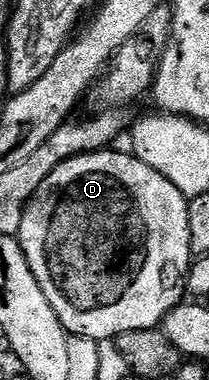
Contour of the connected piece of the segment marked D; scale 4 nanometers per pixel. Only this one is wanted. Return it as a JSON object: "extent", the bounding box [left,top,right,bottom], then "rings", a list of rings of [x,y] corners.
{"extent":[17,148,193,343],"rings":[[[115,148],[97,150],[94,154],[78,154],[76,158],[62,162],[60,166],[53,168],[53,172],[49,172],[49,176],[45,176],[45,184],[41,184],[41,188],[37,188],[37,192],[31,197],[31,202],[25,208],[17,237],[19,247],[23,250],[25,260],[33,272],[45,300],[49,300],[53,312],[58,316],[59,322],[68,335],[85,336],[98,343],[120,338],[125,332],[154,330],[174,306],[180,305],[184,301],[185,283],[193,261],[190,250],[188,201],[185,195],[177,192],[177,188],[173,188],[173,184],[169,184],[169,180],[165,180],[165,176],[161,176],[161,172],[153,172],[153,168],[149,168],[149,164],[145,164],[130,152],[118,154]]]}

